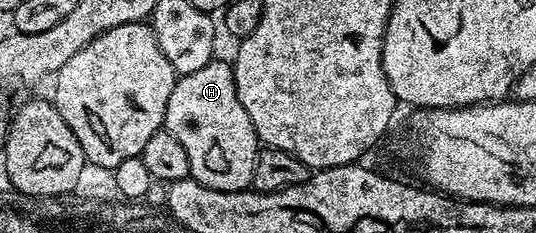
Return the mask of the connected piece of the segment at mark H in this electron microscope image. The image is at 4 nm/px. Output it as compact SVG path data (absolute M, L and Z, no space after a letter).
M214 59L206 63L198 71L177 76L174 91L170 91L170 103L166 103L166 115L163 128L186 150L190 159L191 180L202 183L214 191L245 192L252 184L256 154L262 148L262 142L254 131L254 123L250 123L250 115L246 115L246 107L238 103L238 91L234 87L234 71L226 60Z

